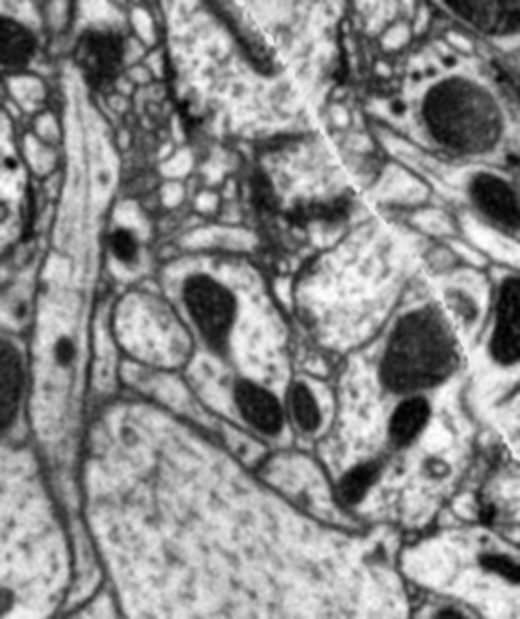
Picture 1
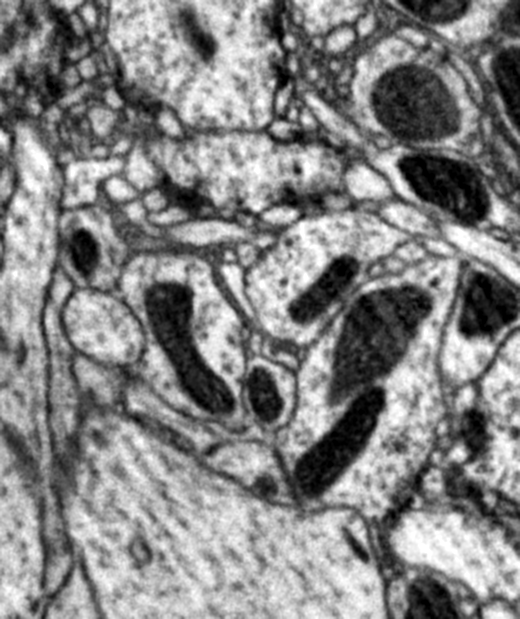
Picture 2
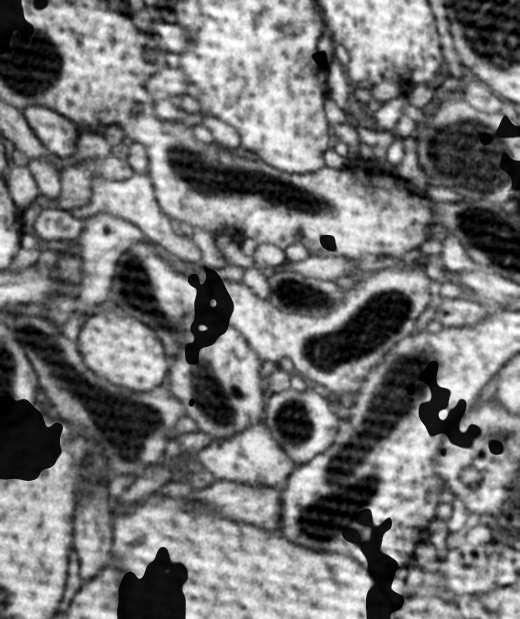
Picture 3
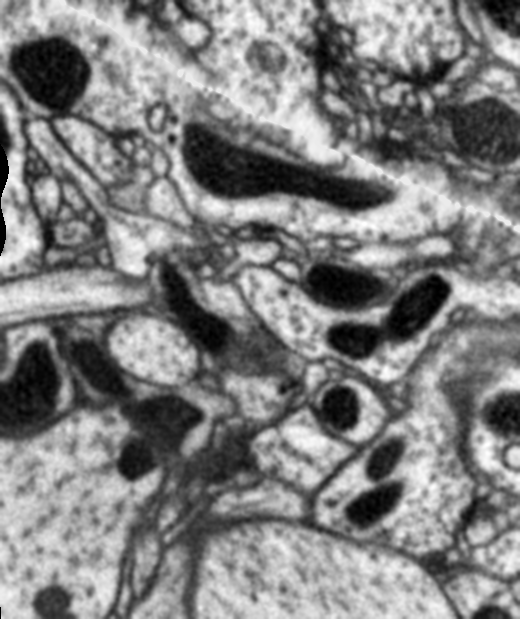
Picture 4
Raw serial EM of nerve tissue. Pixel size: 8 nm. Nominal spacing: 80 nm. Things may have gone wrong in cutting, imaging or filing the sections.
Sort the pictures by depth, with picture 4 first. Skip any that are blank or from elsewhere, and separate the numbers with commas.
4, 3, 2, 1

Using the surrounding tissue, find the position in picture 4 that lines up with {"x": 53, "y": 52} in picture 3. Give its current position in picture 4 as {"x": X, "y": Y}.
{"x": 74, "y": 56}

